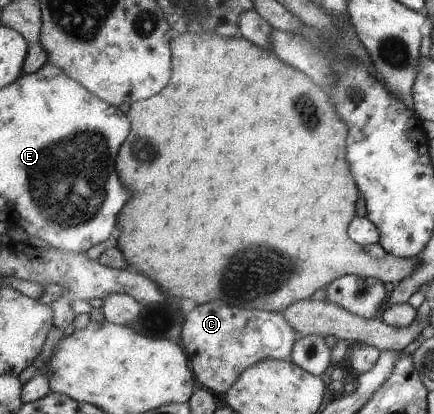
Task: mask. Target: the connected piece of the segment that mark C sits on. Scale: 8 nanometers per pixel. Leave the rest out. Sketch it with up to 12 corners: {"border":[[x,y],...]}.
{"border":[[219,299],[183,317],[197,382],[224,394],[301,337],[280,312]]}

